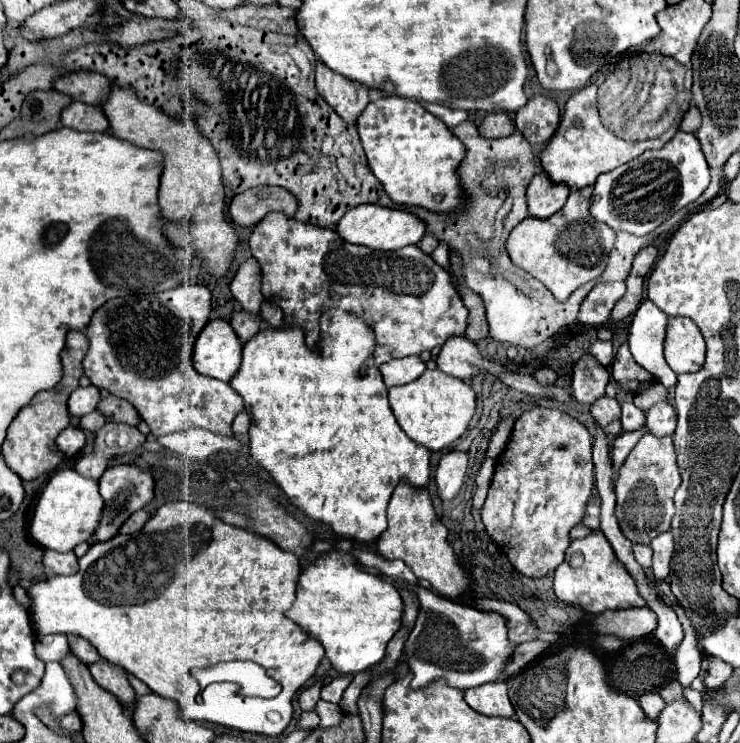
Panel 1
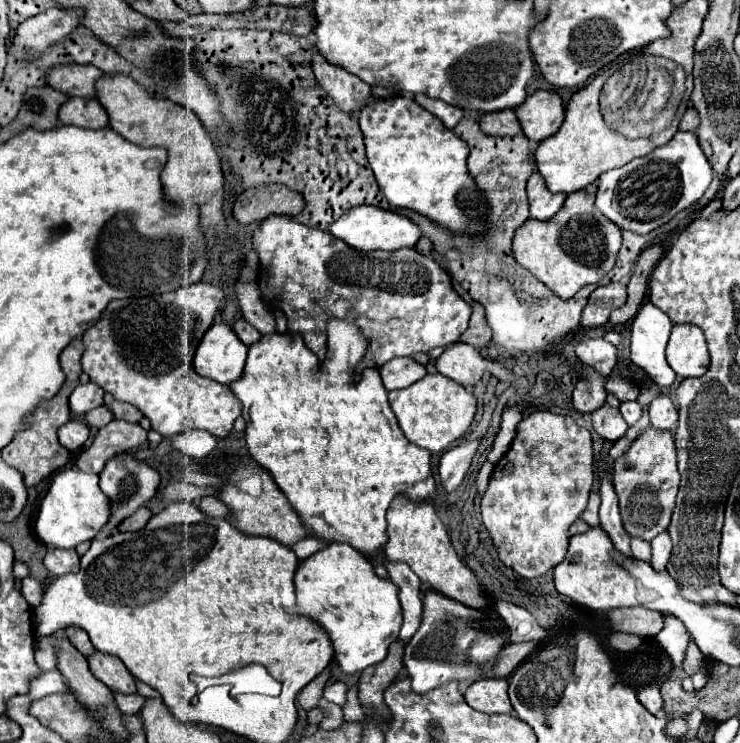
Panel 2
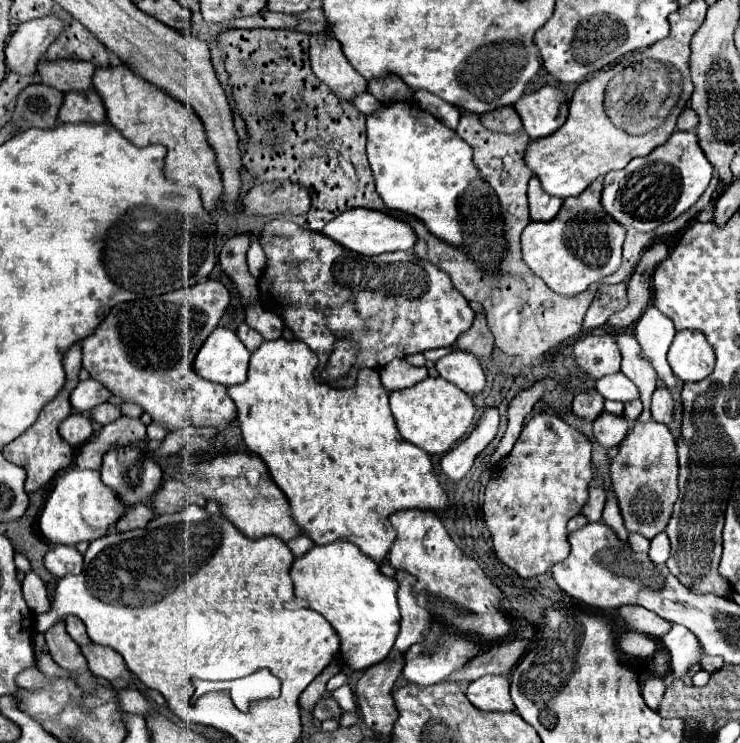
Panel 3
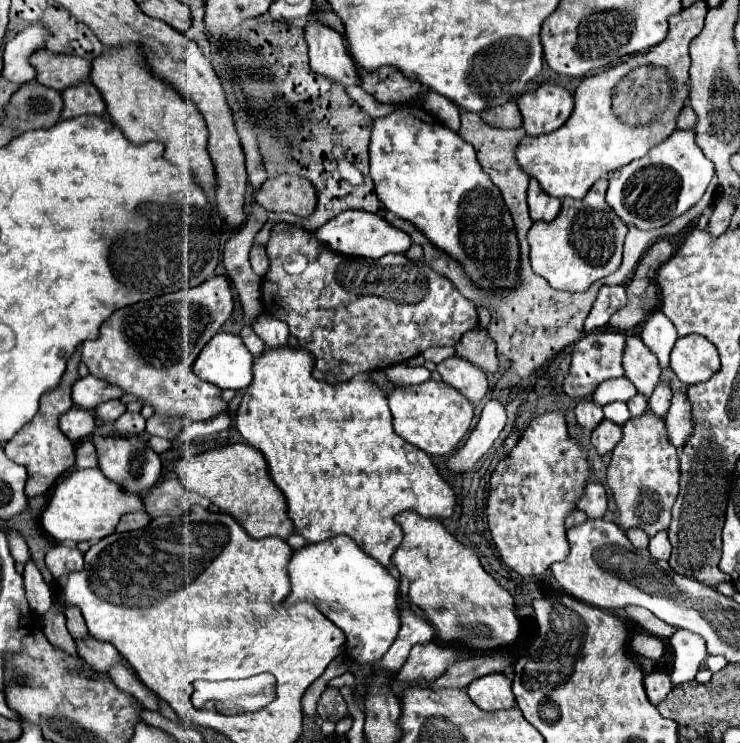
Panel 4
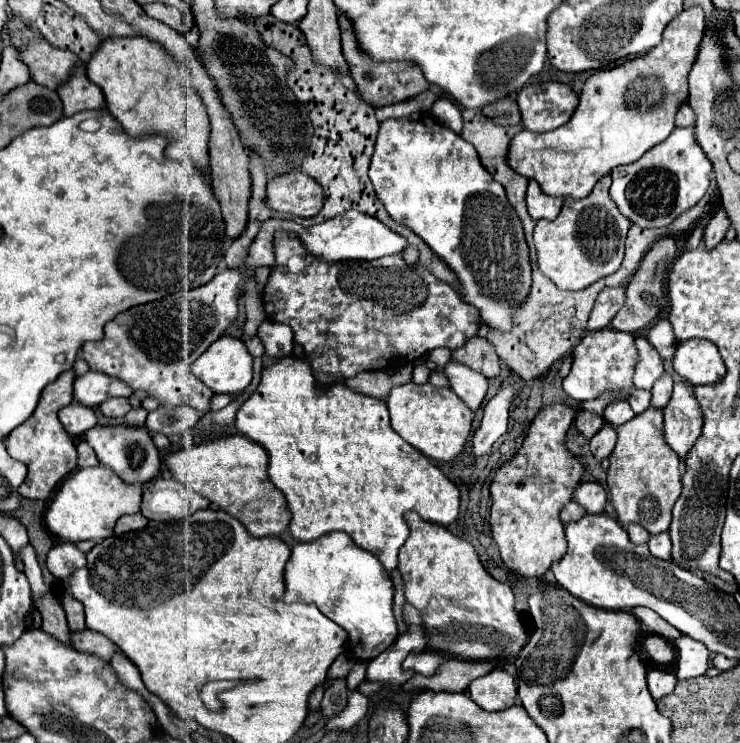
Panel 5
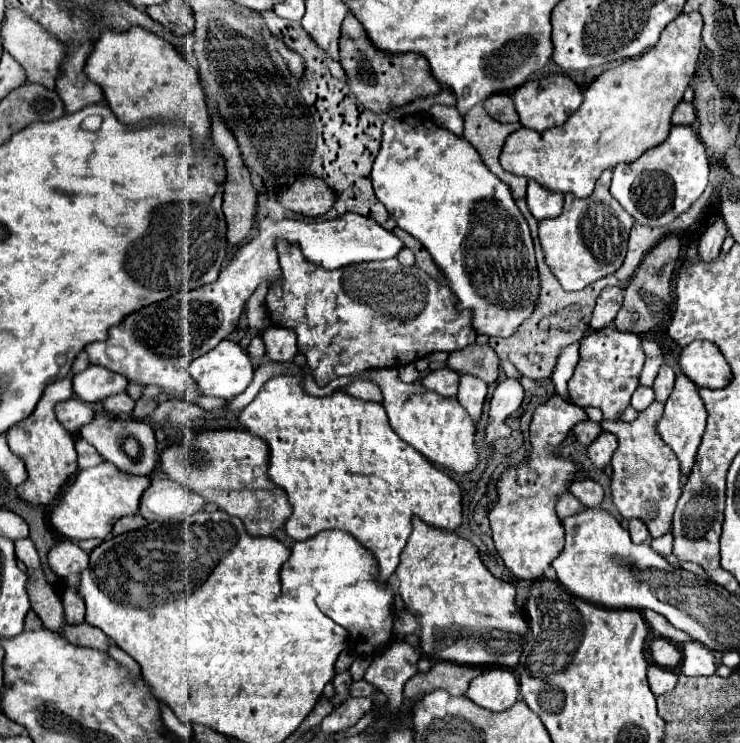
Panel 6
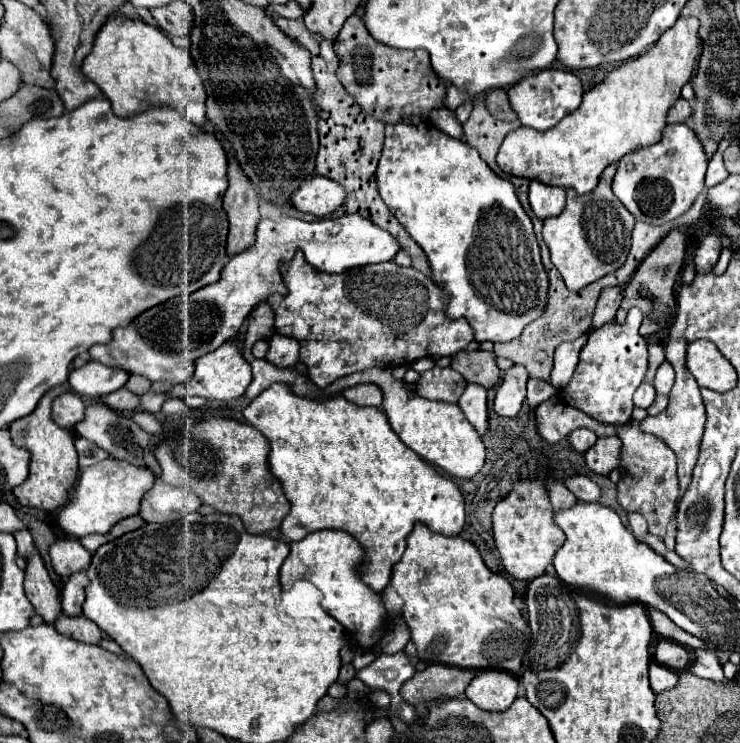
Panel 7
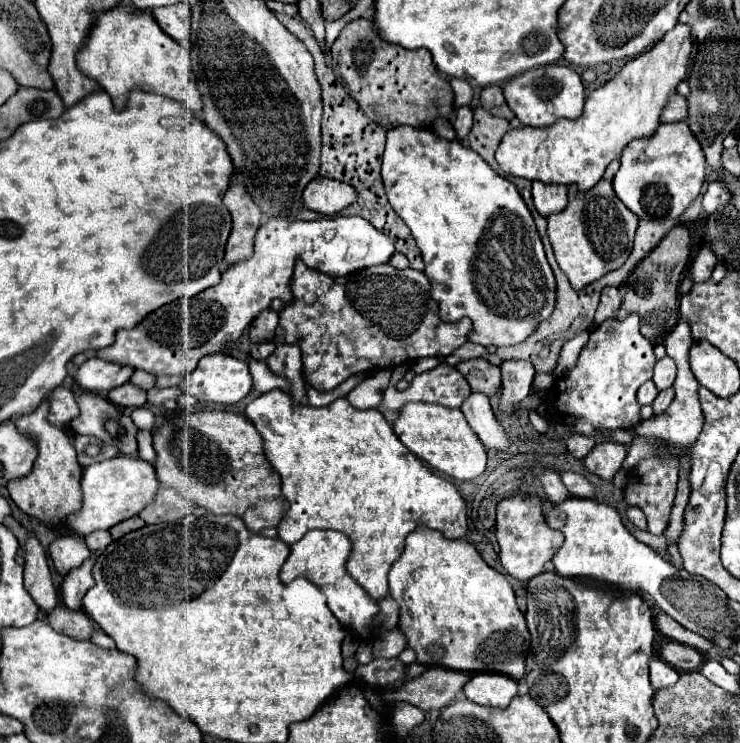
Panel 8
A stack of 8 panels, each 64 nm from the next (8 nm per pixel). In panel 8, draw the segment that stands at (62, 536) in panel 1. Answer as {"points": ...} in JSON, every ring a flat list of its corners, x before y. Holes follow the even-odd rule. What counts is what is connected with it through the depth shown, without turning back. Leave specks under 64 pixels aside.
{"points":[[116,456,110,460,96,462,84,470,82,476,82,492,84,504,80,512,68,518,68,528,80,536,88,536,94,530,110,530,114,524,138,516,138,512,148,506,160,484,156,480,154,466,134,456]]}

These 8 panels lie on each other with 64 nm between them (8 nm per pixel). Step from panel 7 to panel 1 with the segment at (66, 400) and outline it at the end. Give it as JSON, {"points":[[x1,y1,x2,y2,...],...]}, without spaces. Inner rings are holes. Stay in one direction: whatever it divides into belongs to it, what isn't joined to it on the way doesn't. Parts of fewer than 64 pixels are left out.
{"points":[[68,426,58,434,56,444,60,446,60,450,66,456,74,456,82,450,82,446,86,444,86,432,80,426]]}

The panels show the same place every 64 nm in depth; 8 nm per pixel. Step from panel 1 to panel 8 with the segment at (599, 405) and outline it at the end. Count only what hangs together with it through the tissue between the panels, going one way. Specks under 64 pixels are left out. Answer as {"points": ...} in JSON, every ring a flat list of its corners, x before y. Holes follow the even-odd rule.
{"points":[[618,442,598,444,590,450,590,454,584,458,584,466,590,474,596,474,602,480,612,482,616,472,622,468,622,462,626,458,626,446]]}

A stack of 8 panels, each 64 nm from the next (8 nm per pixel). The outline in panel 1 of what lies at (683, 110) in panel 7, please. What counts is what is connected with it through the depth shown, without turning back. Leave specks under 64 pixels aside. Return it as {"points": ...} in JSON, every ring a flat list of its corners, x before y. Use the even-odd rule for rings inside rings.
{"points":[[692,106,688,112,686,112,686,116,684,116,684,120,682,120,682,124,680,124,680,130,682,132,696,132,698,128,700,128,700,112,698,112,698,108,696,106]]}

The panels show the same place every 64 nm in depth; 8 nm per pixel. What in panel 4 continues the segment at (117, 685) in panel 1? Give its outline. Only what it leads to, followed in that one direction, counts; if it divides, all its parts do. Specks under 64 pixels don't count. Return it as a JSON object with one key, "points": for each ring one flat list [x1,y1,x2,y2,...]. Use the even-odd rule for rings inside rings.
{"points":[[94,636,76,640,76,648,78,648,78,654,96,672,108,672,116,662,120,662,120,654,110,642,96,640]]}

